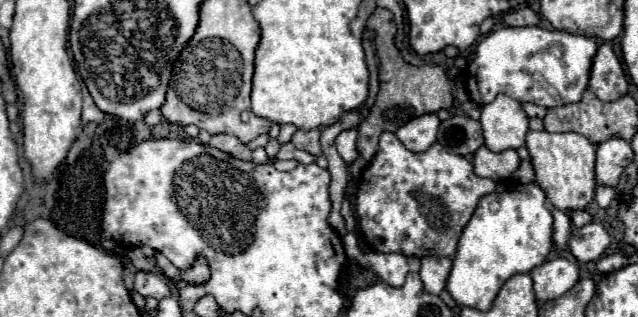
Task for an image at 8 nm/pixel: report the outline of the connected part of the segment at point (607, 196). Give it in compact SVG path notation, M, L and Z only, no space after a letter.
M600 186L600 188L596 190L596 198L594 198L594 200L598 202L600 208L608 208L610 202L614 200L614 188L606 188L606 186L602 188L602 186Z

